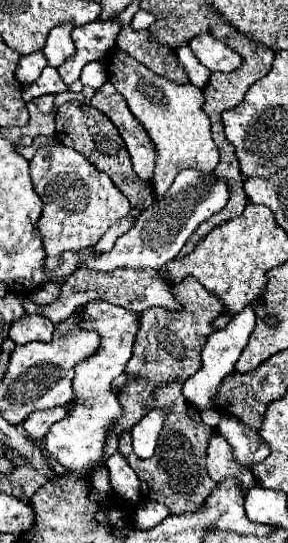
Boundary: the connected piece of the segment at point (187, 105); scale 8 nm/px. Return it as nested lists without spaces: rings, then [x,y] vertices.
[[[120,49],[108,53],[108,79],[126,97],[132,115],[142,123],[150,141],[156,147],[156,169],[152,177],[154,199],[160,201],[170,189],[174,177],[182,169],[196,169],[212,173],[220,161],[218,147],[210,137],[210,119],[204,113],[204,93],[194,85],[170,83],[166,77],[154,75],[136,59],[124,55]]]

